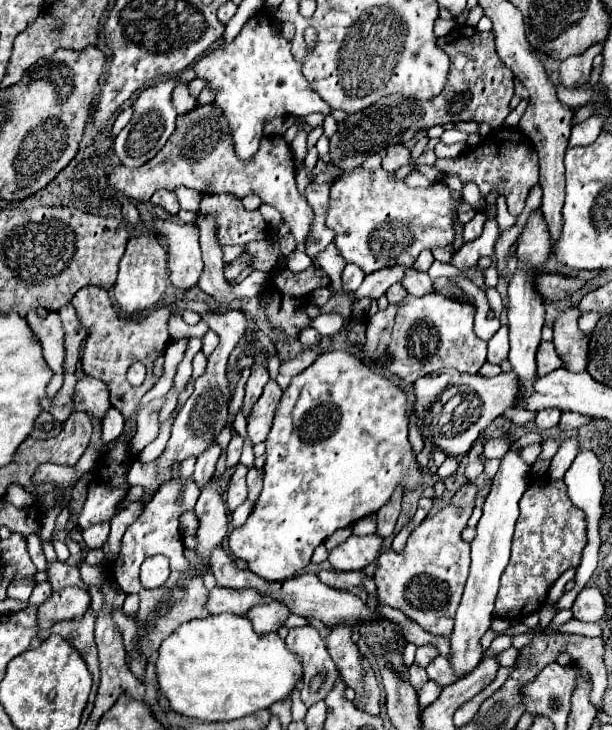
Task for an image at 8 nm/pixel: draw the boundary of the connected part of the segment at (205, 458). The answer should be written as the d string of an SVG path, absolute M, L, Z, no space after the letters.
M212 444L208 450L204 450L204 454L198 456L198 462L196 462L196 470L194 470L194 480L198 482L198 486L206 486L208 480L212 478L212 472L216 468L216 462L222 454L222 448L218 444Z

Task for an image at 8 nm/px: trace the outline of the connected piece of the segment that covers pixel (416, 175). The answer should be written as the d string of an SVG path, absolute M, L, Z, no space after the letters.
M417 170L412 171L404 178L404 182L409 187L429 187L432 182L429 181L423 174L418 172Z

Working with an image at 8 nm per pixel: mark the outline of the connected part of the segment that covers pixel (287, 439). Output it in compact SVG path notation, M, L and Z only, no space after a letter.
M334 350L334 352L326 352L326 354L320 354L314 364L310 364L302 374L298 374L292 384L288 386L288 390L284 390L284 396L280 400L280 406L276 410L276 416L274 416L274 424L272 424L272 430L266 438L266 466L264 466L266 474L264 474L264 488L254 504L254 510L250 512L248 520L240 526L240 528L234 528L228 536L228 544L230 544L230 550L236 558L242 558L248 562L248 570L254 572L256 576L268 580L268 582L282 582L282 580L288 580L292 578L296 572L300 572L302 568L306 568L310 564L310 558L314 554L314 548L318 544L322 544L332 532L348 526L348 524L354 524L358 522L360 518L372 514L372 512L378 512L384 502L390 500L392 496L392 490L396 488L396 484L402 484L406 490L410 490L416 482L420 482L420 466L416 464L416 456L412 452L412 446L408 442L408 416L406 416L406 394L396 386L392 384L388 378L380 376L378 372L370 370L366 364L362 364L358 358L354 358L350 352L346 350Z

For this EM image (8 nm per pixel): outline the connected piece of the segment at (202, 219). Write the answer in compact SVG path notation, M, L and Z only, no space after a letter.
M198 216L196 224L200 228L200 246L202 246L202 260L204 260L204 272L200 276L200 290L210 294L220 310L228 310L234 302L232 284L224 280L224 262L222 262L222 250L220 242L216 238L216 222L210 216Z

